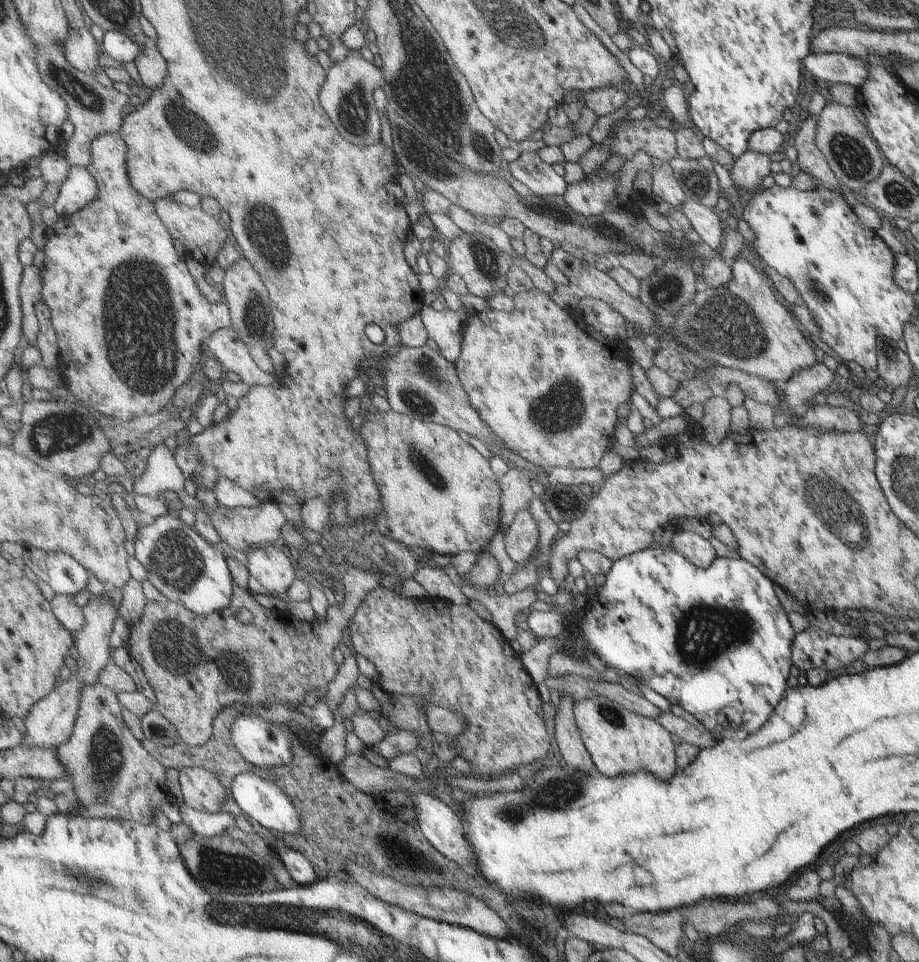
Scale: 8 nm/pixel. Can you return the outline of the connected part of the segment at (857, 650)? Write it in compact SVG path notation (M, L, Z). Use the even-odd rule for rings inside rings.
M810 626L796 634L794 660L799 670L826 671L846 668L850 662L862 659L868 650L867 641L830 635L818 627Z

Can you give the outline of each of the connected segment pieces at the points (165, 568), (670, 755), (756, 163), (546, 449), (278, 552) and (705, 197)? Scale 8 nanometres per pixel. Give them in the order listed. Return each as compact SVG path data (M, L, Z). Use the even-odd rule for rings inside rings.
M177 514L158 517L150 526L142 525L135 547L137 559L149 572L149 580L168 597L168 600L187 605L201 616L222 612L232 605L237 585L228 564L227 554L208 541L195 527L188 526Z
M601 695L576 702L574 711L581 740L602 774L616 776L622 772L648 770L668 780L676 772L676 746L672 734L659 720L631 712Z
M748 150L732 163L729 175L738 190L745 190L746 197L753 195L766 176L772 174L770 162L773 158L762 152Z
M535 287L514 298L512 312L490 308L468 316L456 375L468 394L472 407L507 447L545 469L565 467L590 469L600 466L612 442L616 408L626 404L632 392L632 366L626 362L625 342L611 340L598 330L592 331L575 312L564 311L550 296Z
M271 543L250 548L246 559L249 574L268 591L285 593L298 578L294 562L282 552L281 546Z
M678 156L669 163L684 194L714 211L722 190L712 162L708 156L699 159L683 159Z

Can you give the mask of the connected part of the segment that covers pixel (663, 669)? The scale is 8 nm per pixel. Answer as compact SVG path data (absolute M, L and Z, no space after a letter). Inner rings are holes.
M652 546L645 550L624 556L613 562L611 570L605 575L606 582L604 586L599 588L597 595L592 599L593 607L591 610L584 611L579 614L578 626L574 620L567 620L566 630L576 640L577 653L572 651L562 652L564 654L576 657L577 659L586 660L584 651L585 643L589 644L589 648L593 650L600 659L606 663L607 669L612 668L616 672L633 676L636 681L652 688L658 692L667 701L676 704L694 715L700 723L714 736L724 736L724 738L746 738L750 732L758 730L768 716L772 714L772 710L776 708L776 704L782 700L786 686L788 686L788 676L790 676L790 642L794 638L794 630L786 618L786 612L782 608L782 604L778 602L776 594L774 594L774 586L772 582L764 576L758 567L748 563L746 559L740 558L716 558L709 568L696 567L690 562L686 556L679 554L676 550L666 550L664 546ZM573 625L578 626L581 630L581 636L574 631Z

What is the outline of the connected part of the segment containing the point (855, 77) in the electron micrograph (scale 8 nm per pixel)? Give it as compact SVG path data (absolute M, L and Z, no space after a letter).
M808 54L804 58L804 68L818 83L847 84L857 89L868 78L868 66L865 59L845 54Z

